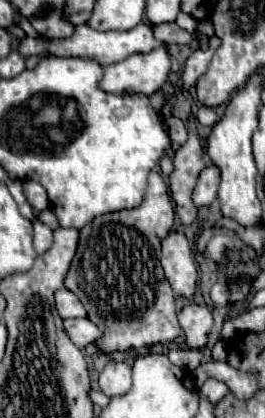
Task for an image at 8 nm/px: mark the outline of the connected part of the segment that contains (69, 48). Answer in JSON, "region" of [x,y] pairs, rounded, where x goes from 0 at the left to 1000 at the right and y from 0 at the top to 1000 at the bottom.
{"region":[[[525,55],[494,74],[358,74],[336,60],[291,60],[283,79],[253,93],[192,93],[192,98],[155,98],[155,93],[117,93],[94,89],[72,108],[72,127],[109,136],[109,132],[208,132],[208,136],[306,136],[306,141],[351,141],[381,156],[419,156],[442,146],[464,146],[494,127],[547,127],[608,108],[600,98],[577,93],[577,65],[555,55]]]}

